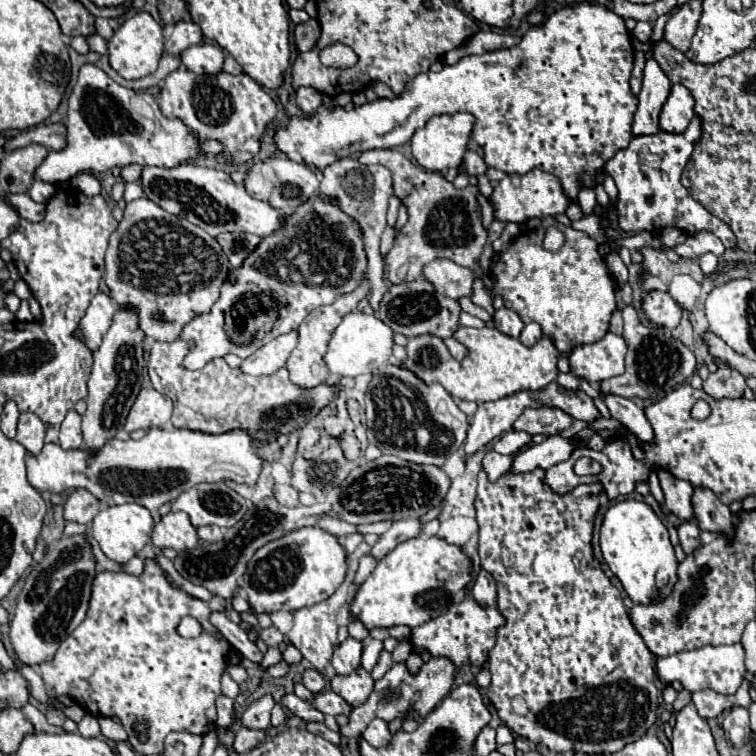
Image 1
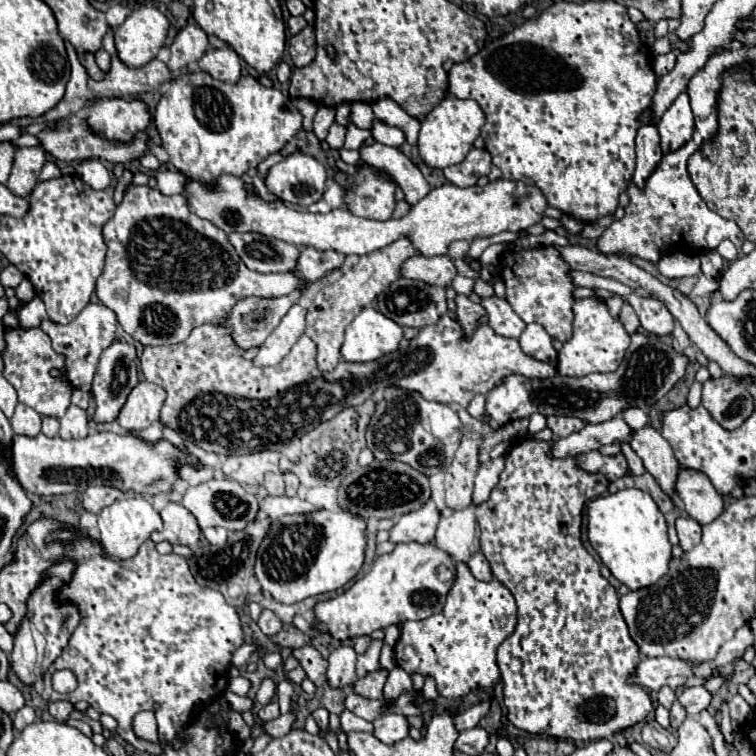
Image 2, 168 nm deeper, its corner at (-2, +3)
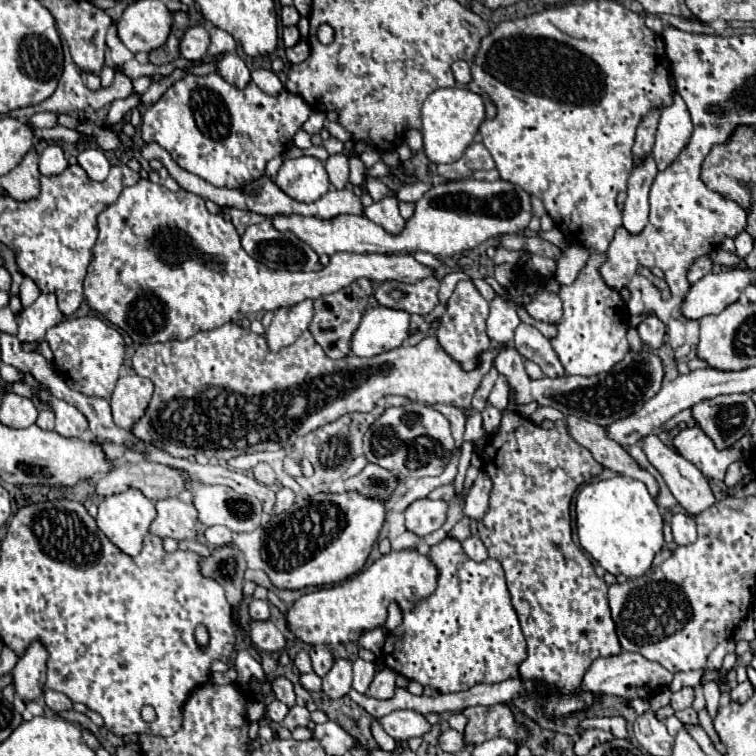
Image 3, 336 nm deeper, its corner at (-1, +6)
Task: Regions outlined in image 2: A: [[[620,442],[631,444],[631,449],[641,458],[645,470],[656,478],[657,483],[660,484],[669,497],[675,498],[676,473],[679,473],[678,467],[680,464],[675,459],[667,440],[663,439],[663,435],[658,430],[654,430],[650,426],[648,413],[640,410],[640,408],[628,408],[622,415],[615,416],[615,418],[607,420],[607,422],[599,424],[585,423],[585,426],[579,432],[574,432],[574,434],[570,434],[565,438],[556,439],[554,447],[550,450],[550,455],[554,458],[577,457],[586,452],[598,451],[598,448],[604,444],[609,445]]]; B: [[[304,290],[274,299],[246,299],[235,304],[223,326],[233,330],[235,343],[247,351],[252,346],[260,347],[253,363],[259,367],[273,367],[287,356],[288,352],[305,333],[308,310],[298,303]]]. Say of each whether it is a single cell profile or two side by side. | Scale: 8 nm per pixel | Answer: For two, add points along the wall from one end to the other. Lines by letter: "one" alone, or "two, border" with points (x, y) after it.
A: two, border (622, 414), (622, 417), (632, 430), (630, 442)
B: two, border (297, 303), (293, 303), (288, 308), (260, 347)

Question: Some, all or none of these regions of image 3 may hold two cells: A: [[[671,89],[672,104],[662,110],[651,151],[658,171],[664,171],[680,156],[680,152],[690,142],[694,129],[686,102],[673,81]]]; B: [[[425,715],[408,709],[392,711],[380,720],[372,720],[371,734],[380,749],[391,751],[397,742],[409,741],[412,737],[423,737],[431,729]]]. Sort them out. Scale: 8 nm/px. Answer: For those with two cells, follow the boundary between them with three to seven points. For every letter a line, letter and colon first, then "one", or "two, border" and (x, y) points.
A: one
B: two, border (379, 720), (379, 724), (397, 741)

